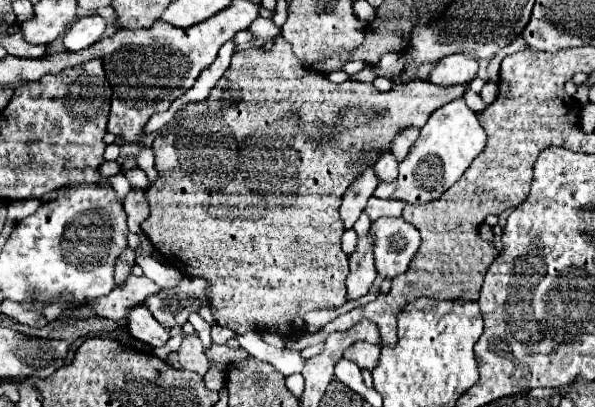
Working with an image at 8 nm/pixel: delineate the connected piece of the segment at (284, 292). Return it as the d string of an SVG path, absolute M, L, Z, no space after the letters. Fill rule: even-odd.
M282 37L276 39L274 47L270 51L264 51L262 47L252 47L244 51L236 51L232 55L232 63L226 69L226 73L220 77L208 95L208 99L200 103L188 103L184 109L176 111L172 121L160 131L160 135L154 139L154 159L156 159L156 171L158 179L154 185L146 189L146 197L150 203L150 217L142 223L142 231L146 237L152 241L154 249L170 263L176 267L180 273L190 275L190 277L202 277L208 281L208 299L210 299L210 309L216 317L218 325L230 327L232 331L238 333L248 333L252 329L266 331L266 333L280 333L284 337L302 333L304 321L298 321L298 317L304 317L312 309L324 309L324 307L338 307L346 301L346 273L348 273L348 257L340 249L340 239L342 239L342 223L338 217L338 205L350 187L346 183L348 177L348 165L352 169L352 181L364 173L364 165L358 163L362 157L380 157L386 151L392 151L392 141L394 137L406 129L406 127L422 127L432 111L438 107L462 97L466 91L464 85L460 87L450 87L442 89L430 81L410 81L406 85L394 85L390 91L382 93L378 91L372 83L346 83L346 89L342 89L336 83L330 83L326 77L320 73L314 73L312 69L306 69L296 55L292 53L292 45L284 41ZM220 195L252 195L256 201L214 201Z

